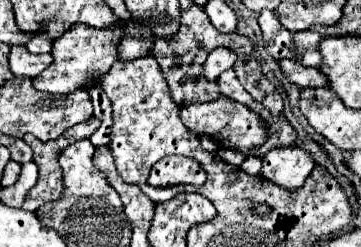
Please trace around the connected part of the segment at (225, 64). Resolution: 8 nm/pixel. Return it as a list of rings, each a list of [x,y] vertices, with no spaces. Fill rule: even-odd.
[[[230,48],[212,50],[212,54],[206,58],[206,62],[202,66],[204,68],[204,78],[208,82],[214,82],[218,78],[218,74],[222,74],[228,68],[232,68],[236,64],[236,60],[238,60],[238,56]]]

